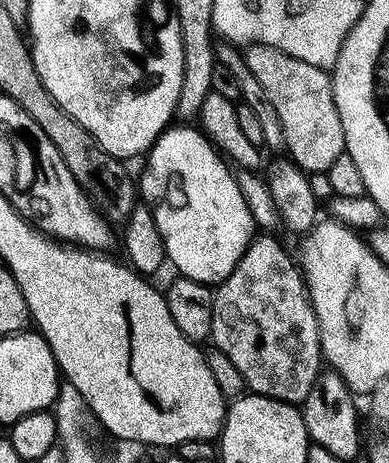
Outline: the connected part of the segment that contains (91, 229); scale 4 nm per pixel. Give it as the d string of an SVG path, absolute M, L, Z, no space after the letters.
M47 134L41 136L41 148L39 150L38 175L41 180L37 180L37 204L29 204L29 218L35 221L36 227L40 228L46 236L52 236L55 240L60 240L70 246L78 248L88 248L90 250L109 250L113 244L113 232L108 220L97 211L89 195L75 182L71 170L67 170L67 162L59 158L59 150L55 150L55 144Z

